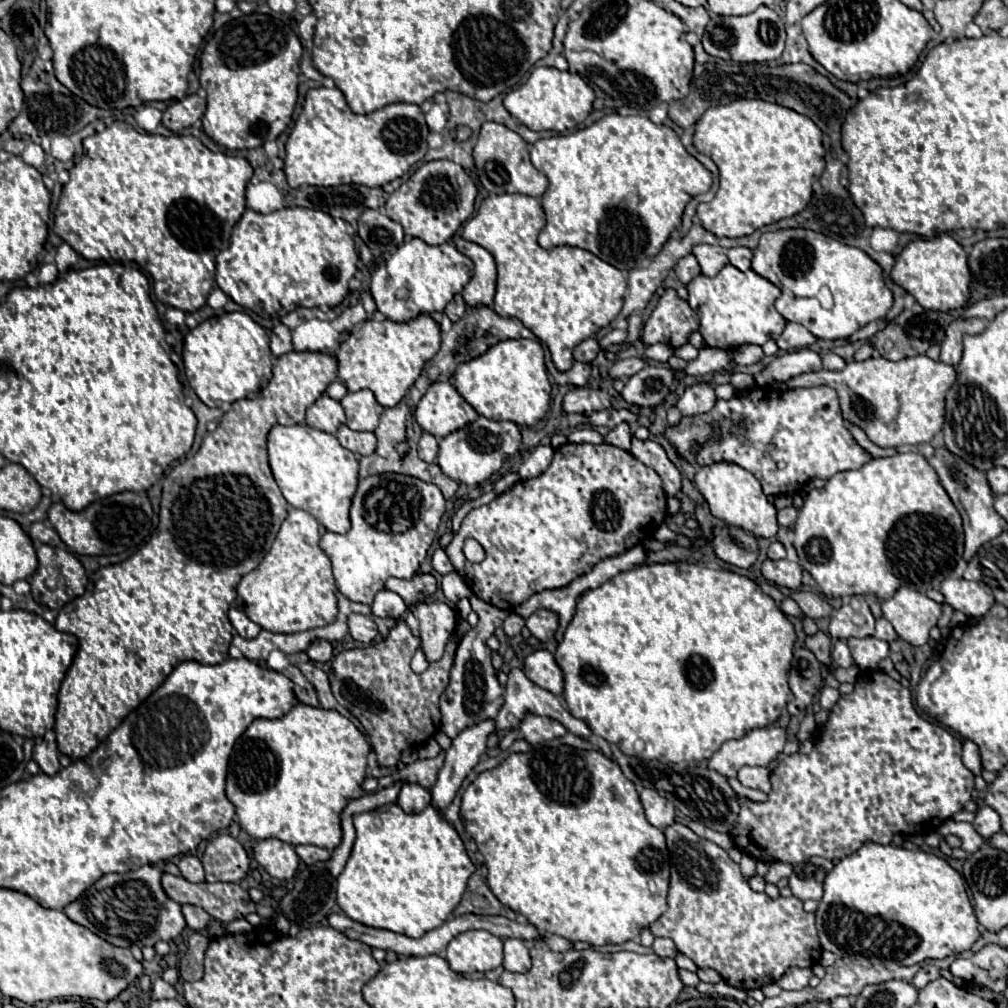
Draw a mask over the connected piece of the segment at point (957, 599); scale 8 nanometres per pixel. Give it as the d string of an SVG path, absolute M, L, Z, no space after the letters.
M944 579L940 585L940 593L946 597L946 603L950 607L962 611L966 617L984 617L994 605L994 597L976 581Z

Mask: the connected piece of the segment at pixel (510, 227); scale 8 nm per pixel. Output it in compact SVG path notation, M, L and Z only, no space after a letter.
M490 195L478 213L462 227L466 241L478 243L496 261L498 285L494 311L500 317L520 319L552 353L560 371L572 367L572 351L578 343L594 337L620 313L626 293L624 273L604 263L590 251L578 247L554 247L546 251L538 245L538 235L546 225L540 199L528 195Z

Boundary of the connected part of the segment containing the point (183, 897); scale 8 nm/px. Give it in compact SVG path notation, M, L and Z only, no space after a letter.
M164 873L162 875L162 887L164 887L164 893L172 901L176 901L178 905L190 903L190 905L202 907L212 919L222 921L222 923L228 923L228 921L234 921L234 919L244 919L246 915L256 913L254 901L250 899L248 891L244 891L238 883L206 883L206 881L204 883L190 883L184 877Z

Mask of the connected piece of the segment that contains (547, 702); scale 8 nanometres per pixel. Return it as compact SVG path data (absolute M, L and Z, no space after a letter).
M512 669L508 673L508 685L506 685L506 691L504 691L504 699L506 701L504 701L504 705L502 705L502 709L500 709L498 717L496 717L496 727L500 731L518 728L526 715L544 715L544 717L550 717L550 719L560 721L568 731L572 731L574 735L578 735L582 739L588 739L590 737L590 727L588 727L588 723L584 719L574 717L568 709L562 707L562 703L560 703L560 699L556 695L552 695L550 691L534 685L520 669Z

